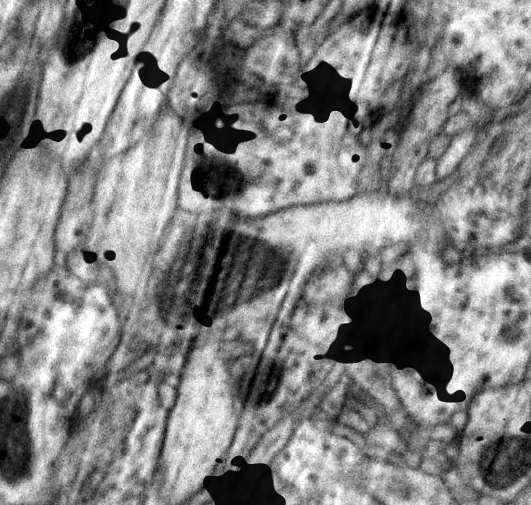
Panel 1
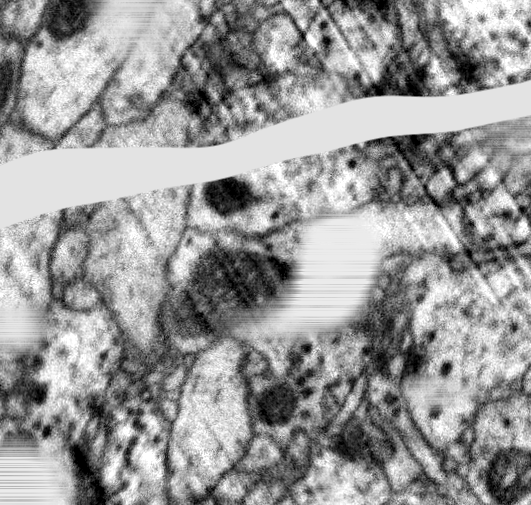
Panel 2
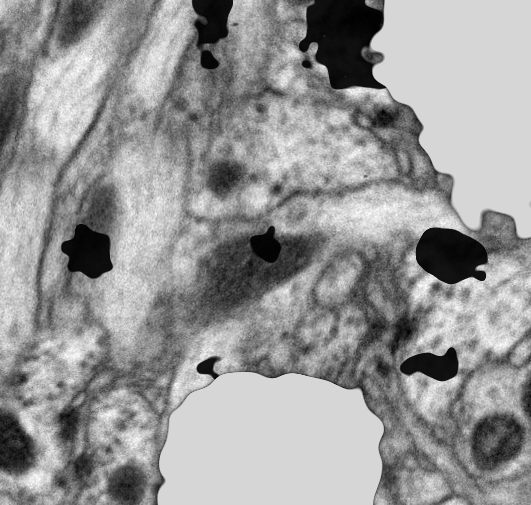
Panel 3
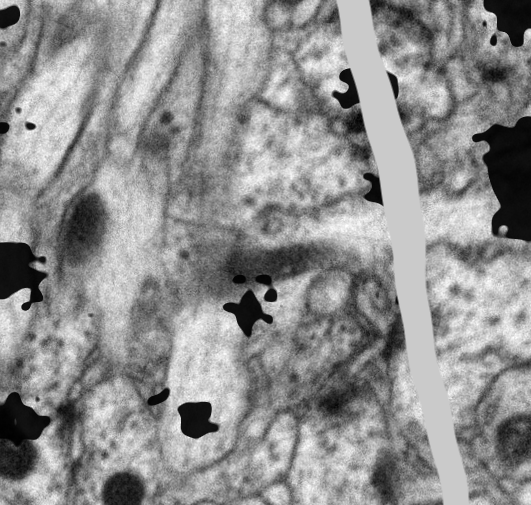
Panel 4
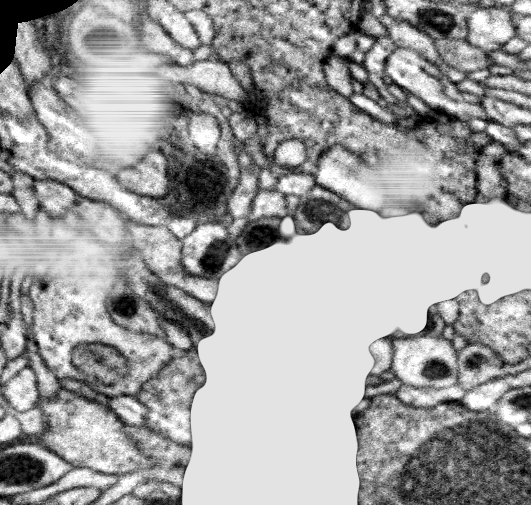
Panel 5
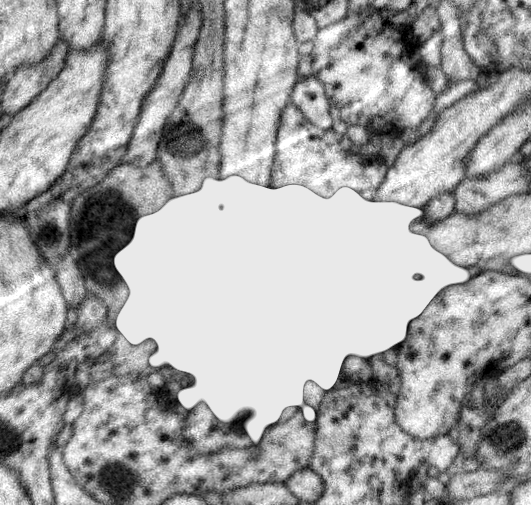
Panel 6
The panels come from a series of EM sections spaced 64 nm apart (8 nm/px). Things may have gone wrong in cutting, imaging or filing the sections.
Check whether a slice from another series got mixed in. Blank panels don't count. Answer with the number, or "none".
5

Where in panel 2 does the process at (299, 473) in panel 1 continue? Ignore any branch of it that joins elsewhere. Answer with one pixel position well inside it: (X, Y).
(344, 502)

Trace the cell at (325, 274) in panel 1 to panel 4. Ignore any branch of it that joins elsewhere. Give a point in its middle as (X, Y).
(329, 297)

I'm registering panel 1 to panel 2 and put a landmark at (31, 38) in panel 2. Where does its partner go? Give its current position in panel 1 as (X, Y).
(47, 60)

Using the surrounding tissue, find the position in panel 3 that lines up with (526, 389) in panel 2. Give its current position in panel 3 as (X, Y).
(513, 362)

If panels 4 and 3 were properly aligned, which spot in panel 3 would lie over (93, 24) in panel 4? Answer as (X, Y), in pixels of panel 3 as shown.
(105, 8)

